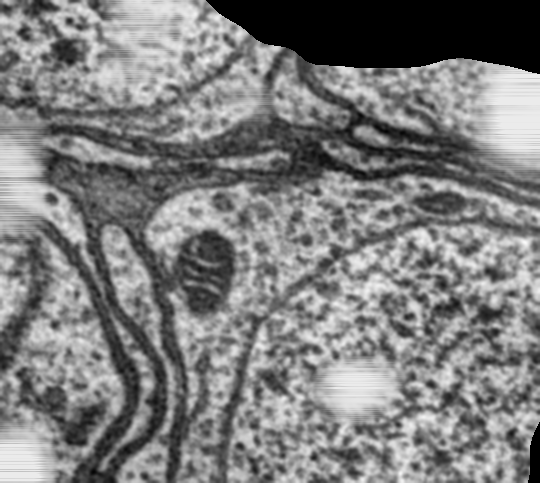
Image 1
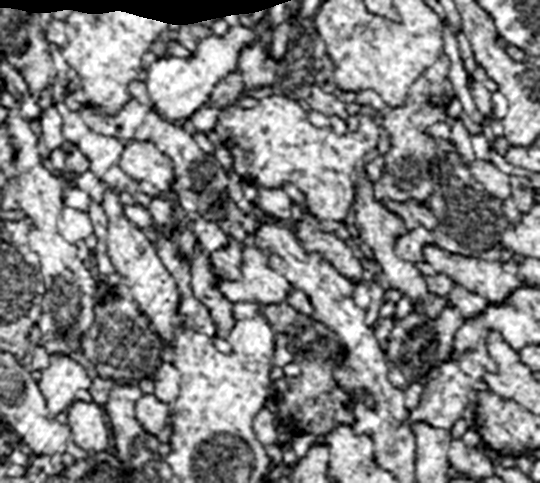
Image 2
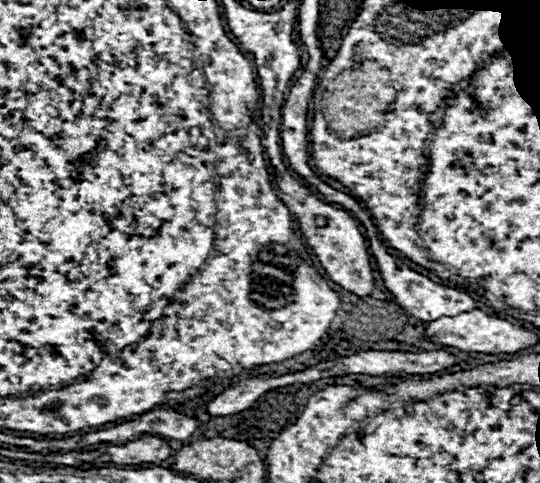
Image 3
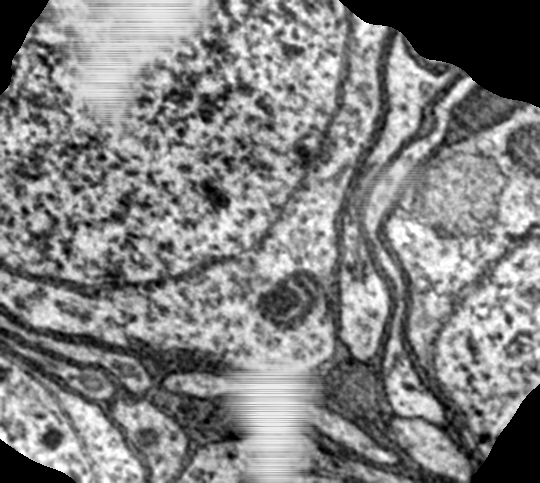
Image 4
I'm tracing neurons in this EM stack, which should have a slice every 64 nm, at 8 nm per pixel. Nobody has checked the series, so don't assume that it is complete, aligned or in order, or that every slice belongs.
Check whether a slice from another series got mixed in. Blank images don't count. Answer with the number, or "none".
2

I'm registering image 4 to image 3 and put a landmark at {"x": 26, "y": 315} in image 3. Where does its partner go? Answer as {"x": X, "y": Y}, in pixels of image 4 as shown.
{"x": 66, "y": 206}

